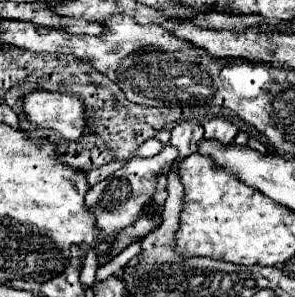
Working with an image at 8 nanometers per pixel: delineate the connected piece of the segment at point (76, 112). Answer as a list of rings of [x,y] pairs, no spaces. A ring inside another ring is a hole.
[[[30,91],[22,97],[26,119],[38,129],[52,129],[64,141],[76,141],[88,133],[84,119],[84,105],[74,95]]]

